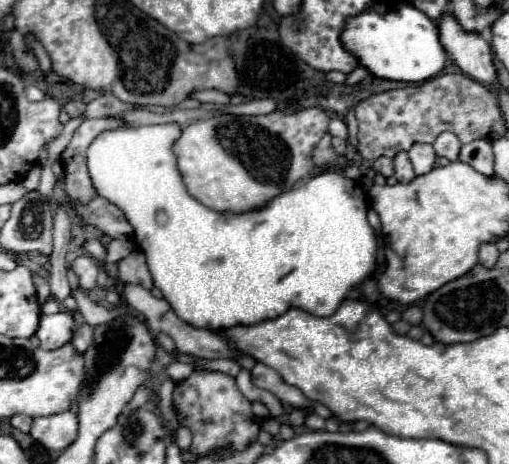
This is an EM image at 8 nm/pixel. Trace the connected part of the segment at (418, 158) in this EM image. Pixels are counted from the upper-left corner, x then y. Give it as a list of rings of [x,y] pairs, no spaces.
[[[414,143],[414,147],[410,147],[408,155],[410,155],[410,161],[414,165],[416,175],[424,175],[424,173],[434,169],[436,153],[434,153],[432,145],[428,145],[428,143]]]

